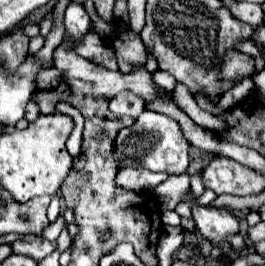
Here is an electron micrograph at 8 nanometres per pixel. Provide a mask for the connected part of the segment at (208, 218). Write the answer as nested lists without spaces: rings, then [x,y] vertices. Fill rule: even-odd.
[[[192,201],[192,215],[198,233],[218,247],[226,247],[228,237],[238,233],[238,219],[226,209],[200,207]]]

